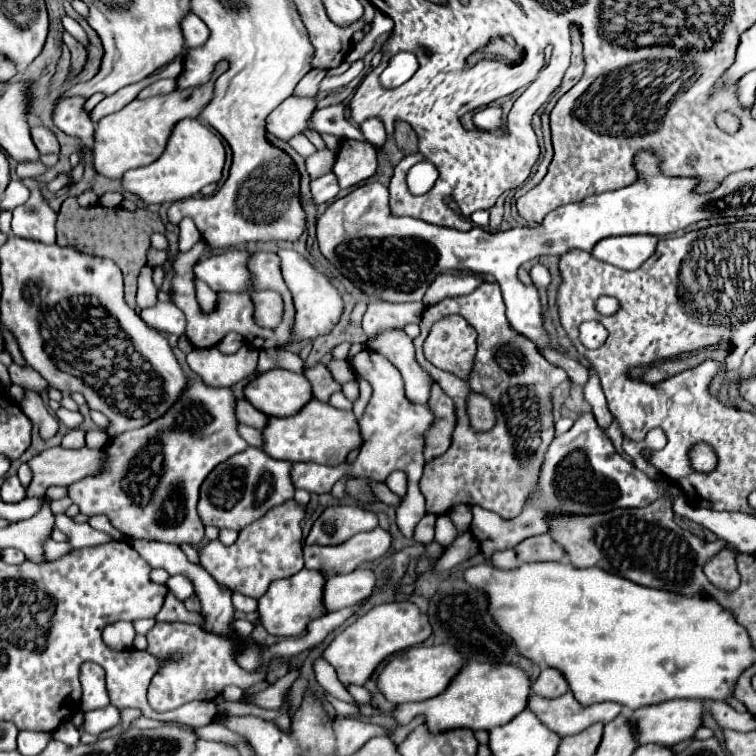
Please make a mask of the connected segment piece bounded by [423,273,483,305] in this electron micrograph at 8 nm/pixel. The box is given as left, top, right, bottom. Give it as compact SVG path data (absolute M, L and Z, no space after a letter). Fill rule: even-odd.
M441 273L439 277L435 277L435 281L431 283L431 287L427 289L427 293L423 297L423 303L425 305L437 303L445 295L465 295L465 293L473 291L475 287L479 287L481 283L483 283L483 279L477 277L477 275L451 275L451 273Z

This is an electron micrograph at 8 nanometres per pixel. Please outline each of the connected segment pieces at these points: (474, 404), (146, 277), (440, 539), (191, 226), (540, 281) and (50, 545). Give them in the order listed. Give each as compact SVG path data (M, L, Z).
M471 395L469 397L469 417L471 417L471 427L477 431L487 431L495 425L495 413L493 405L487 397L483 395Z
M143 267L139 273L139 291L137 291L137 305L143 307L153 307L157 303L157 287L151 281L151 267Z
M439 515L435 521L435 541L441 547L449 547L455 541L455 527L451 527L451 521L447 519L447 515Z
M185 217L179 223L179 229L181 229L181 233L179 233L179 251L189 251L199 241L199 231L197 231L195 223L189 217Z
M537 263L536 265L533 265L529 274L532 283L537 287L546 289L551 282L551 276L549 271L547 271L547 267L543 267L541 263Z
M47 539L45 551L47 551L47 561L55 561L55 559L71 553L73 547L71 547L69 543L57 543L57 541L53 541L53 539Z

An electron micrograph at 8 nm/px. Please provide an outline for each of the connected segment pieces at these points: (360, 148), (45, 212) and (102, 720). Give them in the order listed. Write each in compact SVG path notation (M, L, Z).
M343 139L335 157L333 173L339 179L341 189L355 187L361 181L367 181L377 171L377 151L361 141Z
M25 179L23 183L31 189L31 197L23 205L13 209L13 219L11 219L13 235L43 243L55 243L57 213L45 203L33 179Z
M107 705L103 709L95 709L95 711L87 711L87 719L83 723L83 731L99 735L101 731L107 731L115 725L121 723L121 713L117 707Z

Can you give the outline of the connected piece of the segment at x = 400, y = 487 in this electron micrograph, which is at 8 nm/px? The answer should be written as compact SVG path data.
M393 471L387 479L385 479L385 485L399 497L403 497L407 493L407 481L405 481L405 475L401 471Z

